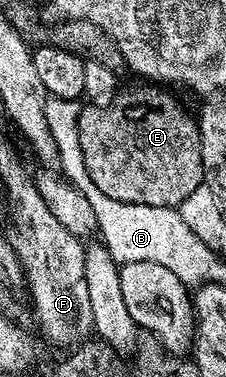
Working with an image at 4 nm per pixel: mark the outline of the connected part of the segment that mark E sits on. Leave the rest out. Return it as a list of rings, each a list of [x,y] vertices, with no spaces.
[[[138,83],[135,89],[123,88],[114,97],[114,101],[108,107],[101,109],[95,105],[87,104],[82,110],[78,120],[78,130],[80,131],[80,151],[84,151],[84,167],[86,176],[90,177],[96,187],[104,191],[111,199],[120,200],[123,204],[147,204],[148,207],[168,207],[175,208],[196,191],[204,183],[204,159],[202,158],[202,144],[200,143],[200,131],[195,114],[189,113],[176,98],[173,97],[169,88],[158,83]]]

